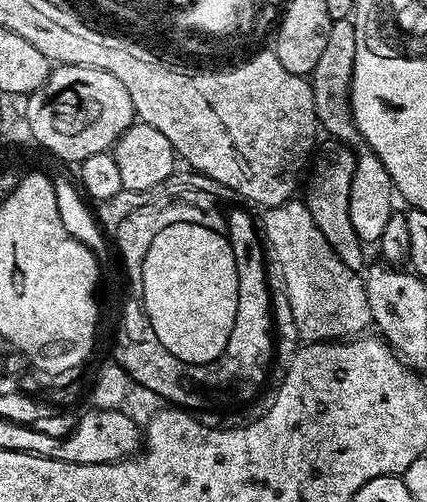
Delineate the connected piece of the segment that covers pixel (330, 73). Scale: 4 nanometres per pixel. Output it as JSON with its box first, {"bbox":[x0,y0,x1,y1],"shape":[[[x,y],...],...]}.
{"bbox":[309,18,357,144],"shape":[[[351,18],[331,23],[329,40],[325,40],[325,52],[321,52],[321,60],[317,60],[317,68],[309,75],[313,100],[315,101],[315,117],[332,134],[332,139],[343,144],[356,141],[357,131],[351,121],[351,77],[355,63],[355,23]]]}

